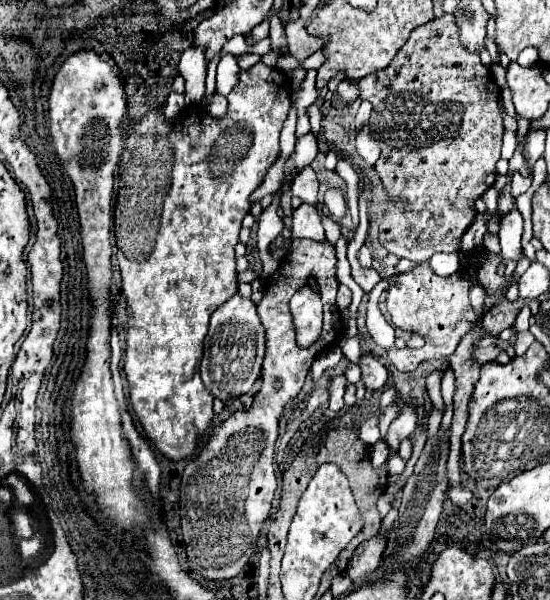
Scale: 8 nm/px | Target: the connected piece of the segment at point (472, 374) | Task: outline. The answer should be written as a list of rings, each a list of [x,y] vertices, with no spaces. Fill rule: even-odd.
[[[475,329],[463,337],[455,353],[449,357],[449,363],[455,371],[455,415],[451,423],[451,451],[449,451],[449,461],[447,461],[447,479],[449,487],[461,485],[461,435],[465,431],[467,423],[467,401],[471,397],[471,389],[475,379],[479,379],[479,367],[475,365],[471,357],[471,347],[479,343],[481,331]]]

